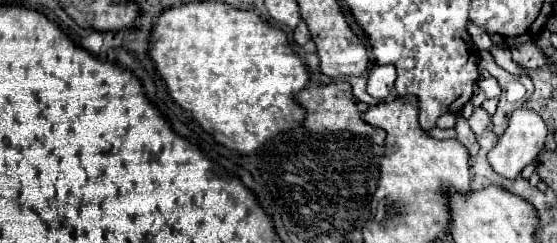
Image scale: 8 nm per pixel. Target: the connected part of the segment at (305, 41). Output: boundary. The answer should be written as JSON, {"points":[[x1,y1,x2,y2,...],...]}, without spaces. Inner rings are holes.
{"points":[[301,19,297,29,295,29,295,41,303,47,309,47,313,41,311,41,311,35,309,35,309,29,307,29,307,23]]}

